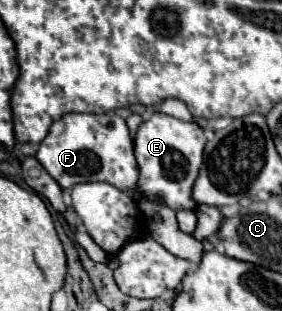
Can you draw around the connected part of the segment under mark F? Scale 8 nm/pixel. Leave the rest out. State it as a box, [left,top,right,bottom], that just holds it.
[36,111,136,191]

